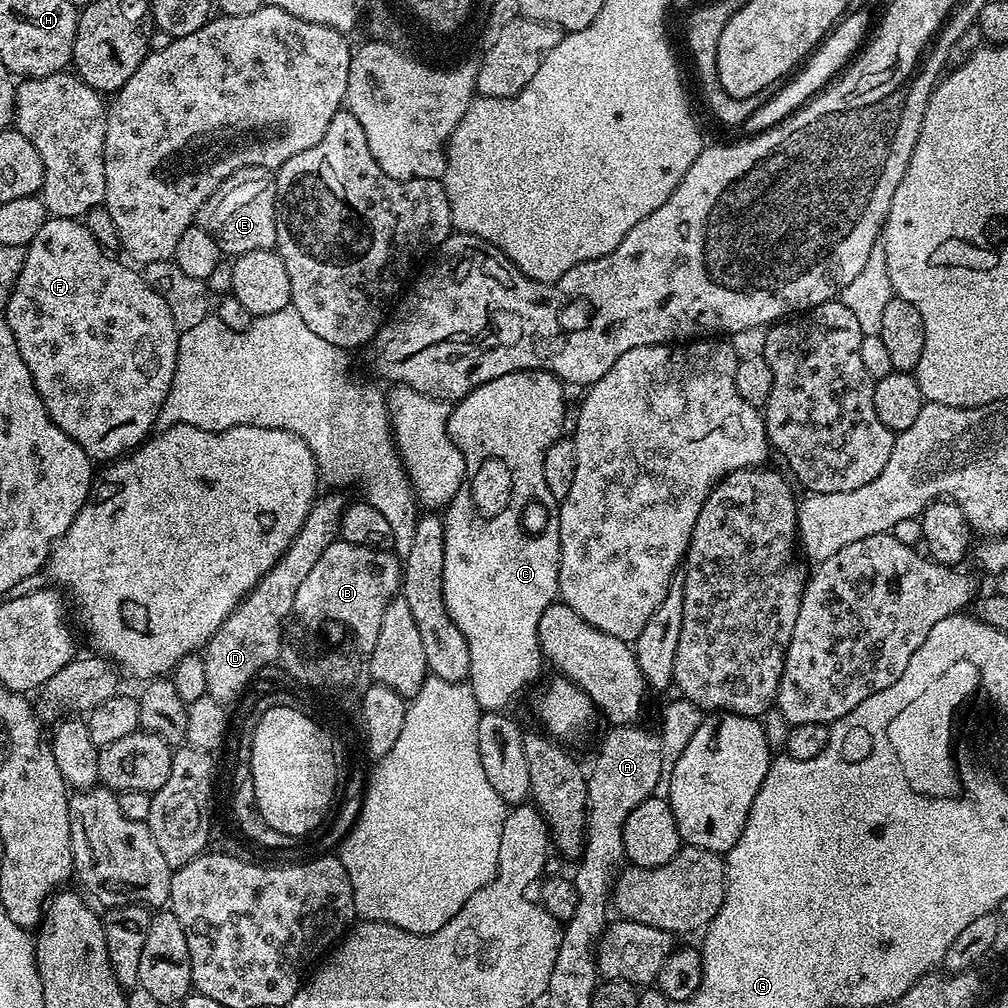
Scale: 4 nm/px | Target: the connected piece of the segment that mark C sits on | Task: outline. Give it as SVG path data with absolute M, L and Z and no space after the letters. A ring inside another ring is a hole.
M533 370L531 372L511 372L502 378L494 378L482 386L478 386L470 394L451 405L448 414L448 433L456 444L456 449L464 456L464 481L454 494L452 503L447 505L442 519L444 522L444 561L442 562L442 594L446 602L446 610L462 630L466 642L470 646L470 674L468 680L472 693L481 710L504 710L508 703L535 678L542 665L540 639L538 638L538 622L542 614L551 604L557 603L560 590L560 510L558 501L550 489L546 487L546 478L542 474L542 462L546 458L546 450L554 441L561 439L564 428L564 391L565 385L551 372Z

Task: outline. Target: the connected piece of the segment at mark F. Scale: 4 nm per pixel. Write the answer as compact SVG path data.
M52 216L44 221L42 230L38 230L38 234L34 234L32 241L26 245L24 265L18 274L18 282L10 294L7 306L2 309L3 319L7 320L10 330L14 334L14 342L18 342L22 362L26 362L26 366L34 378L34 386L38 390L50 418L70 439L78 442L78 446L82 446L82 450L86 450L86 454L96 462L100 462L100 460L108 462L113 458L123 457L129 450L135 449L149 439L150 433L157 427L164 399L170 390L170 382L174 378L181 334L181 329L177 328L166 302L162 302L162 298L146 283L143 275L135 267L125 263L123 259L120 259L121 261L115 260L112 256L115 255L109 254L79 219Z

